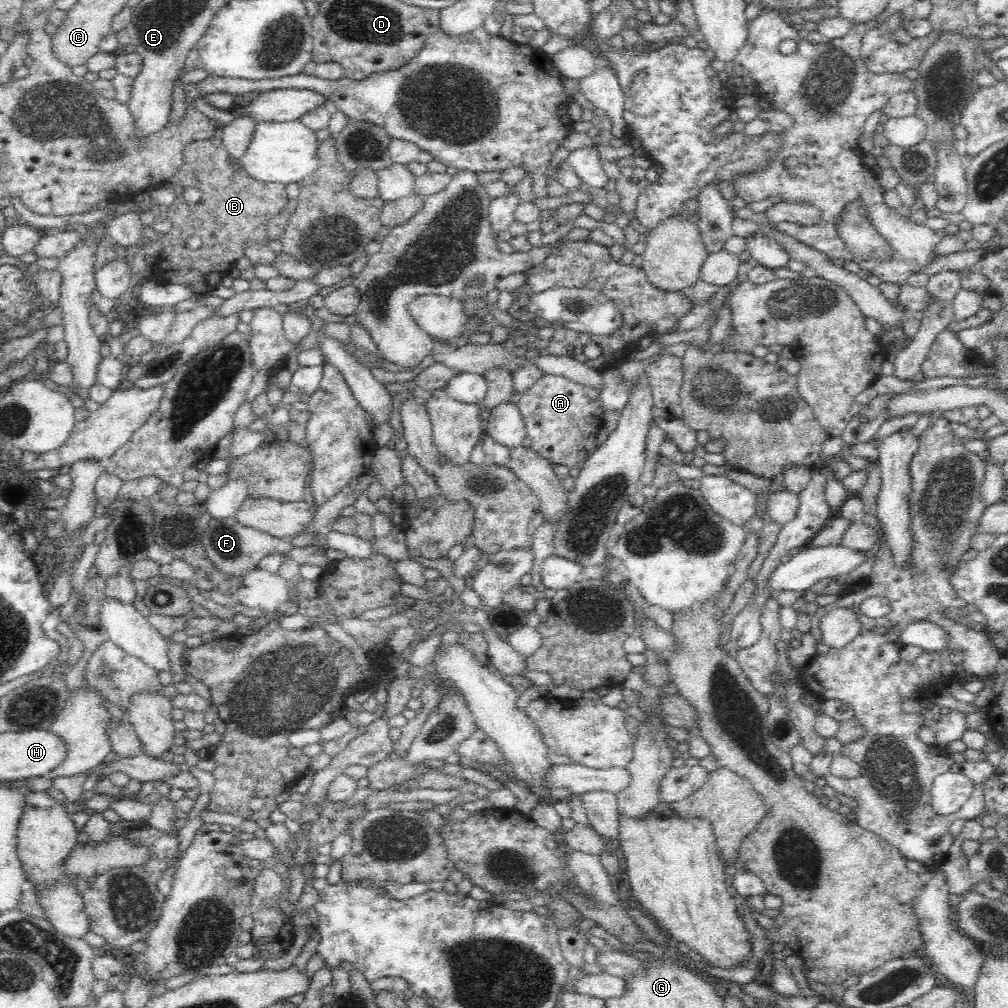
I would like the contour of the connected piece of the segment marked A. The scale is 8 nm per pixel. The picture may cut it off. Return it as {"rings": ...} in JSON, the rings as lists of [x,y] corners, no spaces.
{"rings":[[[542,375],[517,402],[524,417],[531,449],[551,462],[564,466],[583,466],[596,450],[596,434],[602,427],[600,393],[586,385],[558,375]]]}

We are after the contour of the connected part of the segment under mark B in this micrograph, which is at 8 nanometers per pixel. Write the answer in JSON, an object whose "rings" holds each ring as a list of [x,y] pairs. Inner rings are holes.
{"rings":[[[212,138],[204,141],[192,142],[184,148],[186,158],[184,166],[171,178],[169,184],[175,194],[174,202],[161,213],[172,225],[166,233],[156,233],[162,250],[160,256],[153,262],[148,271],[148,280],[160,283],[184,285],[186,274],[189,275],[188,286],[192,289],[193,298],[199,295],[210,294],[221,279],[234,268],[236,261],[245,256],[246,245],[252,243],[268,245],[272,242],[268,236],[268,224],[274,216],[280,214],[289,202],[286,197],[286,187],[278,183],[263,183],[248,176],[239,163],[232,162],[232,157],[224,149],[220,139]],[[188,188],[201,190],[201,199],[198,204],[187,204],[184,192]],[[198,236],[202,240],[200,248],[190,250],[186,247],[188,238]]]}

